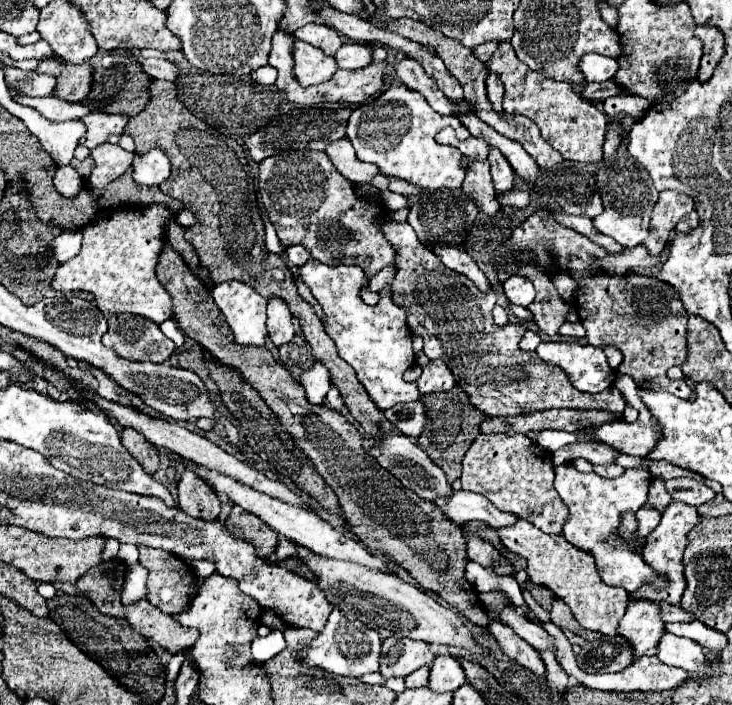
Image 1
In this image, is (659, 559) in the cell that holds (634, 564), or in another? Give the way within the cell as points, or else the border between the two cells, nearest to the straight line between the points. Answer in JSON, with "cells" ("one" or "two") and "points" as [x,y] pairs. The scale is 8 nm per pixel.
{"cells":"two","points":[[666,586],[670,584],[669,577],[660,575],[657,571],[654,571],[654,568],[650,567],[650,564],[647,564],[645,562],[642,553]]}

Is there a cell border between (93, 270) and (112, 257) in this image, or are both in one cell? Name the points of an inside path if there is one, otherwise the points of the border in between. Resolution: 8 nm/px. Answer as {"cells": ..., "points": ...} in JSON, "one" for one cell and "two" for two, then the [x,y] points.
{"cells":"one","points":[[106,263]]}

